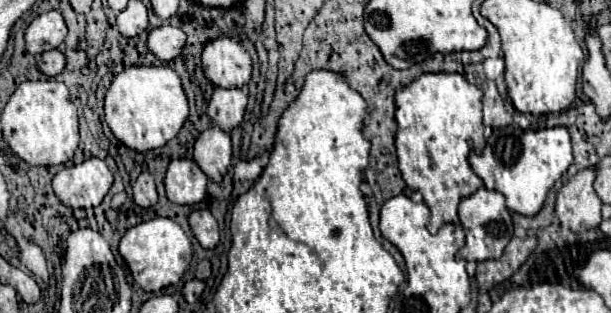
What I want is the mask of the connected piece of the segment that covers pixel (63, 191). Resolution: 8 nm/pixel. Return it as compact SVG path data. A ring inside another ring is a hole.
M91 157L79 165L61 169L53 177L53 191L63 205L97 207L113 185L113 173L103 159Z

